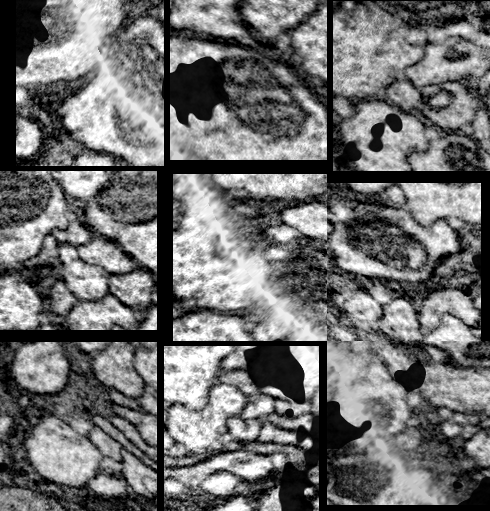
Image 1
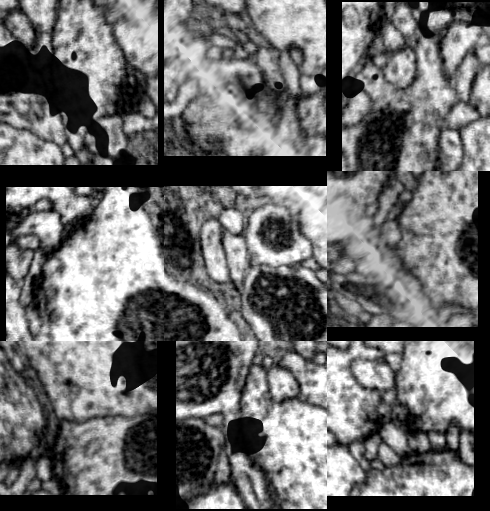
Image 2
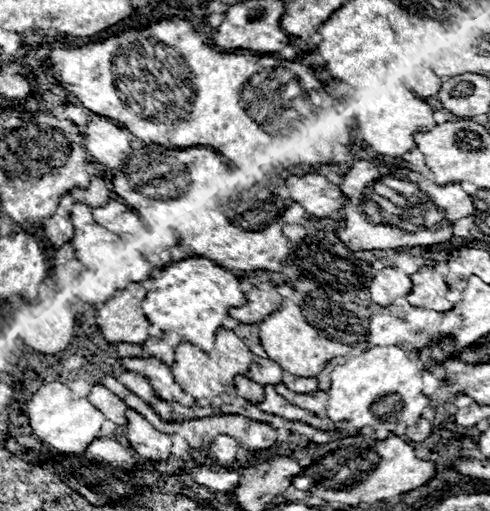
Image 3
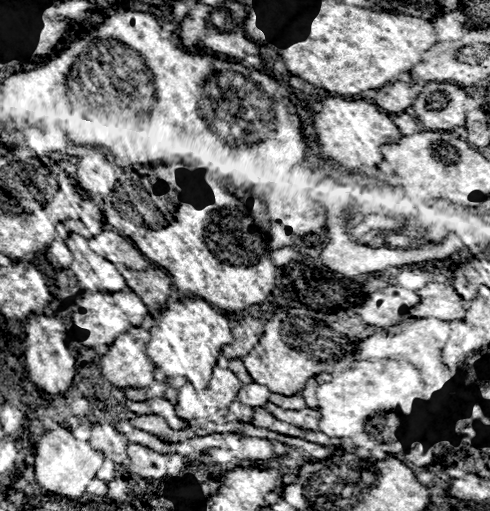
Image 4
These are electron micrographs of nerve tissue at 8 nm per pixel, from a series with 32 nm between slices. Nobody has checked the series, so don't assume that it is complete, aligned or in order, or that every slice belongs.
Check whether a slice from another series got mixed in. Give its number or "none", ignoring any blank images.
2

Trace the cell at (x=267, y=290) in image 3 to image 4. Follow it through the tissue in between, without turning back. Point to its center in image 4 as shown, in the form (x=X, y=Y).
(x=248, y=334)

